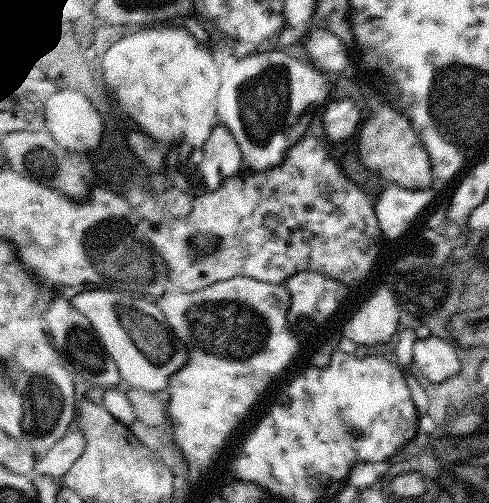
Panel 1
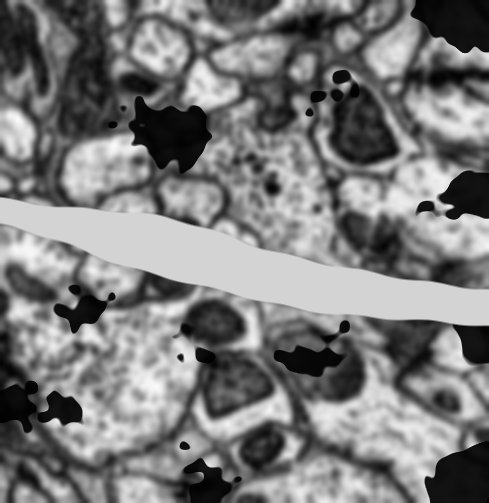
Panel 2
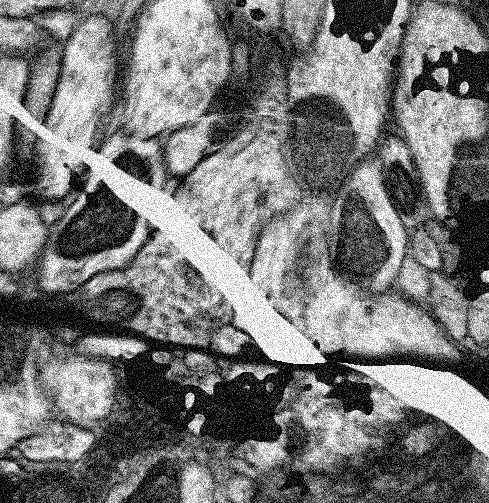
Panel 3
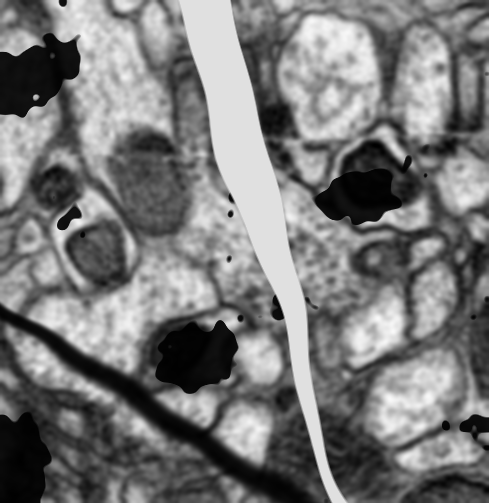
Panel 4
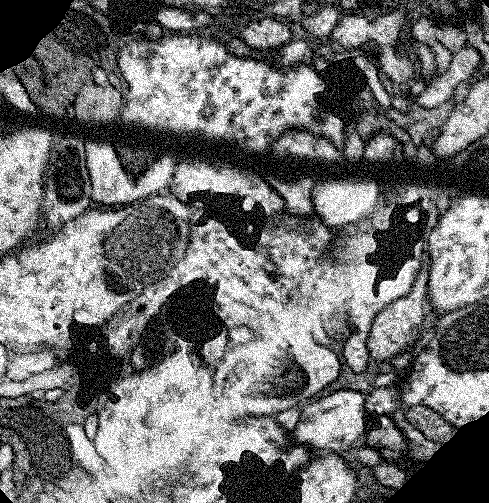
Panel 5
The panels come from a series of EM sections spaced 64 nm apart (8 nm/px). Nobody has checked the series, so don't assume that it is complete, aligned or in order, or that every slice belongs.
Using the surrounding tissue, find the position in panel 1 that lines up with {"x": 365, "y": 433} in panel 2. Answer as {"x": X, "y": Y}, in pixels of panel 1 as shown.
{"x": 42, "y": 244}

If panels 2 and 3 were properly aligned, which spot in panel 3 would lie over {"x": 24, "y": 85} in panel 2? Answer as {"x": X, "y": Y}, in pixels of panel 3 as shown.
{"x": 164, "y": 486}

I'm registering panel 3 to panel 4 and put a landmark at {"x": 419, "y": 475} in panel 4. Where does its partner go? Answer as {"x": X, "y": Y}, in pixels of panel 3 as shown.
{"x": 75, "y": 461}

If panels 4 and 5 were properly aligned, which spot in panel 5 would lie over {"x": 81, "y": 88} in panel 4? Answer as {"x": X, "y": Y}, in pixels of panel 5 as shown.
{"x": 24, "y": 270}

